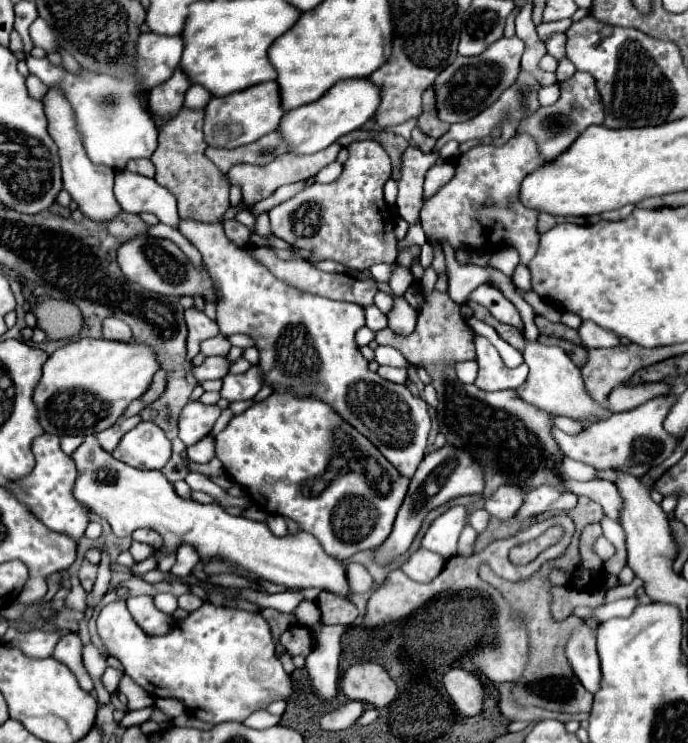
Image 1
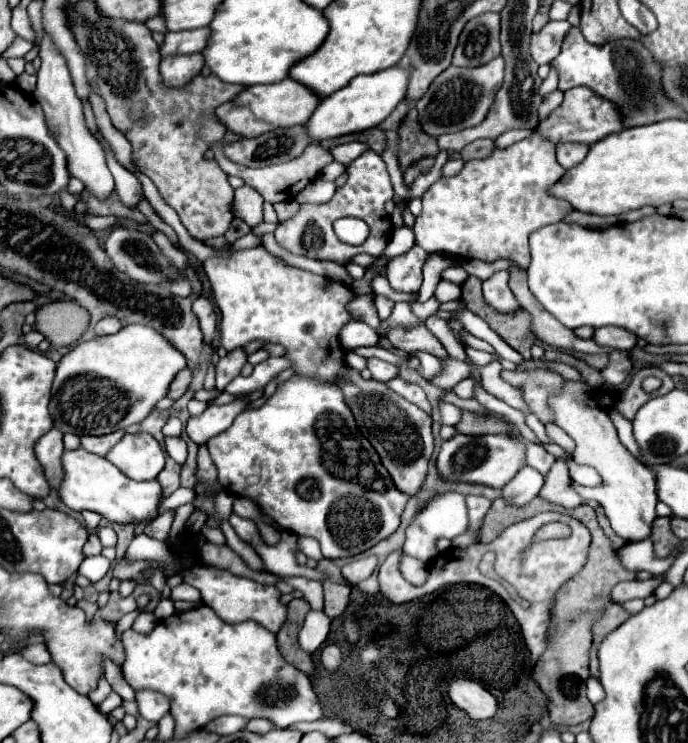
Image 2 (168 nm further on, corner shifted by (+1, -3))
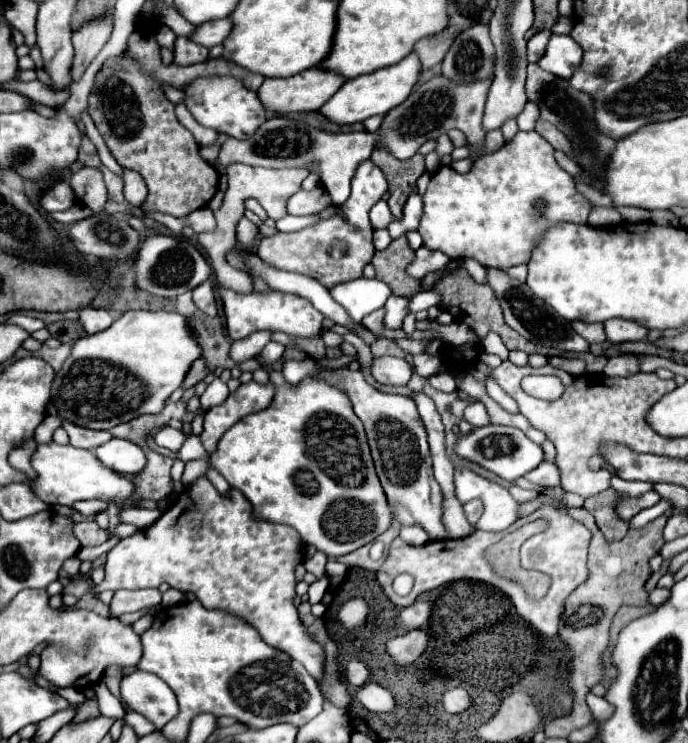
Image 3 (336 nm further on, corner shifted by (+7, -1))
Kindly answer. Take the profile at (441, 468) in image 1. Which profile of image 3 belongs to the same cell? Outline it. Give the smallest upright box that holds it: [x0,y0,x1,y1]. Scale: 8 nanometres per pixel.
[455,426,543,482]

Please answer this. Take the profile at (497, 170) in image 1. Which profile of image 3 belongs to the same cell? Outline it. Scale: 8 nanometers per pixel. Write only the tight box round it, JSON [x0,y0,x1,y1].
[419,130,591,268]

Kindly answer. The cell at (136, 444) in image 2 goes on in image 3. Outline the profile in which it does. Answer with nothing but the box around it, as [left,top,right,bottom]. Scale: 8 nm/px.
[95,438,147,474]

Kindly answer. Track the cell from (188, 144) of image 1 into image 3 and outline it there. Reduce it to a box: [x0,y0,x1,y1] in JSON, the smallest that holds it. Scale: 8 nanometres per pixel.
[89,30,265,218]

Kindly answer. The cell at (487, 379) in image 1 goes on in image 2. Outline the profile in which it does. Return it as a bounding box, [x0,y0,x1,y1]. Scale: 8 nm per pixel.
[451,378,473,398]

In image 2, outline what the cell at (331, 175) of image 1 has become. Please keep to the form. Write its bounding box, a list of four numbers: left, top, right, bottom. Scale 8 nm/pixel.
[297,178,335,204]

